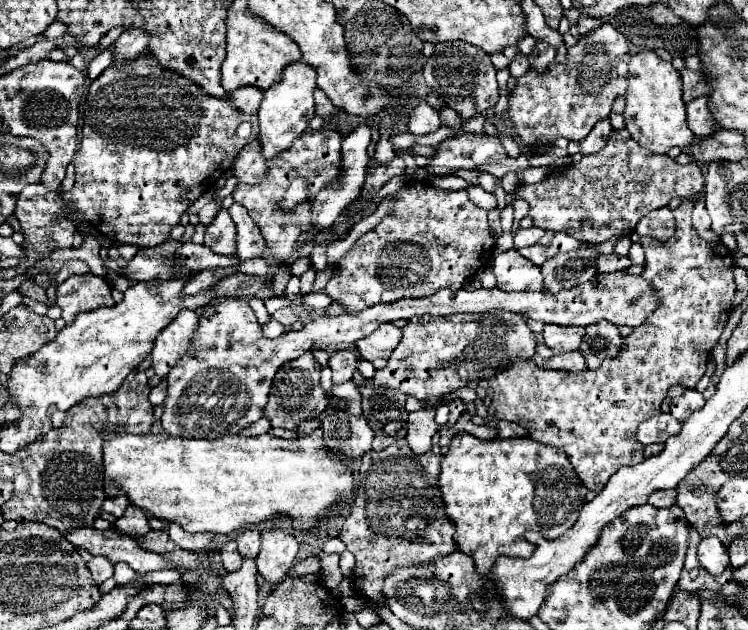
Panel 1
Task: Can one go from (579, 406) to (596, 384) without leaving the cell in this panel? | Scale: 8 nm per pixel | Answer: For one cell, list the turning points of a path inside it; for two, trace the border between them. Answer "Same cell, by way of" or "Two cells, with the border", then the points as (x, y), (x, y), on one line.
Same cell, by way of (591, 397)

